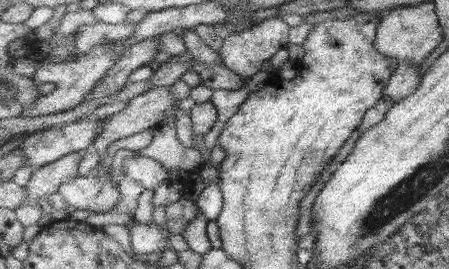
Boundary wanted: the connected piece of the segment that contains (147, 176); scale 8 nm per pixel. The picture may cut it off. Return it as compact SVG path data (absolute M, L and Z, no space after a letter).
M139 156L126 161L126 175L139 181L146 189L157 191L163 183L172 182L170 169L157 159Z

